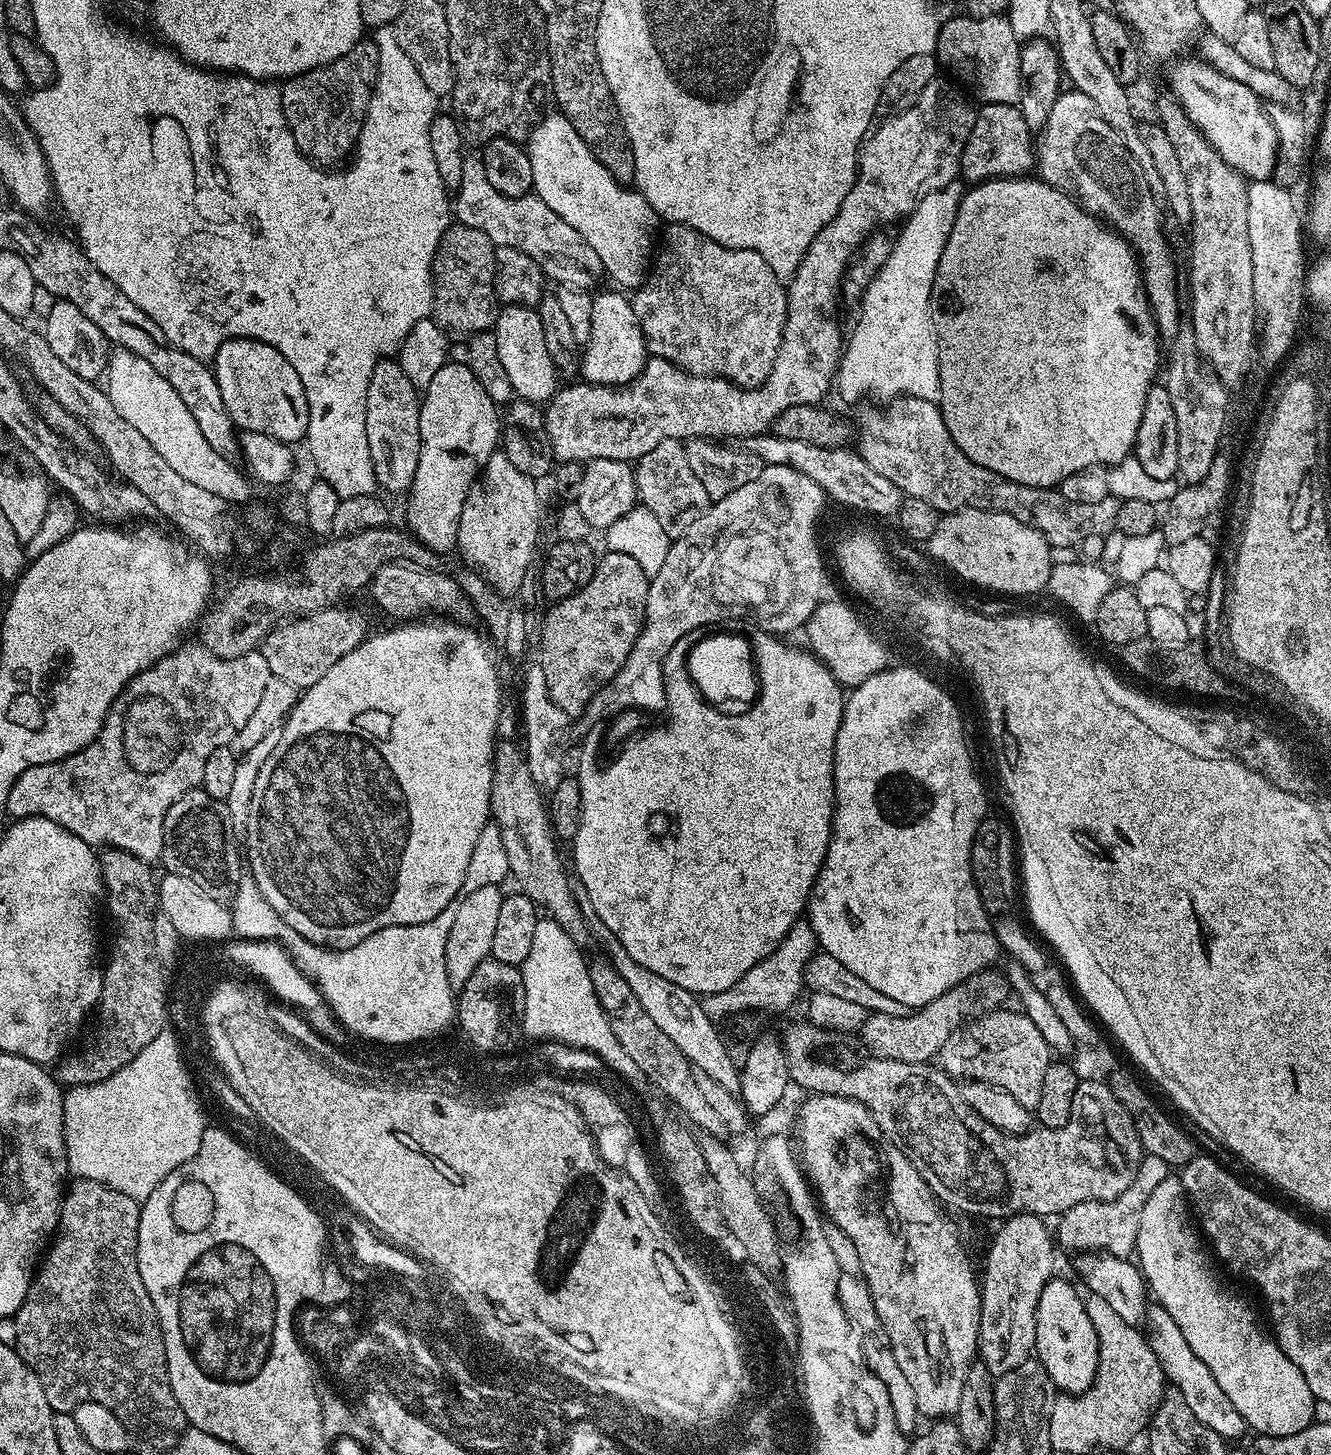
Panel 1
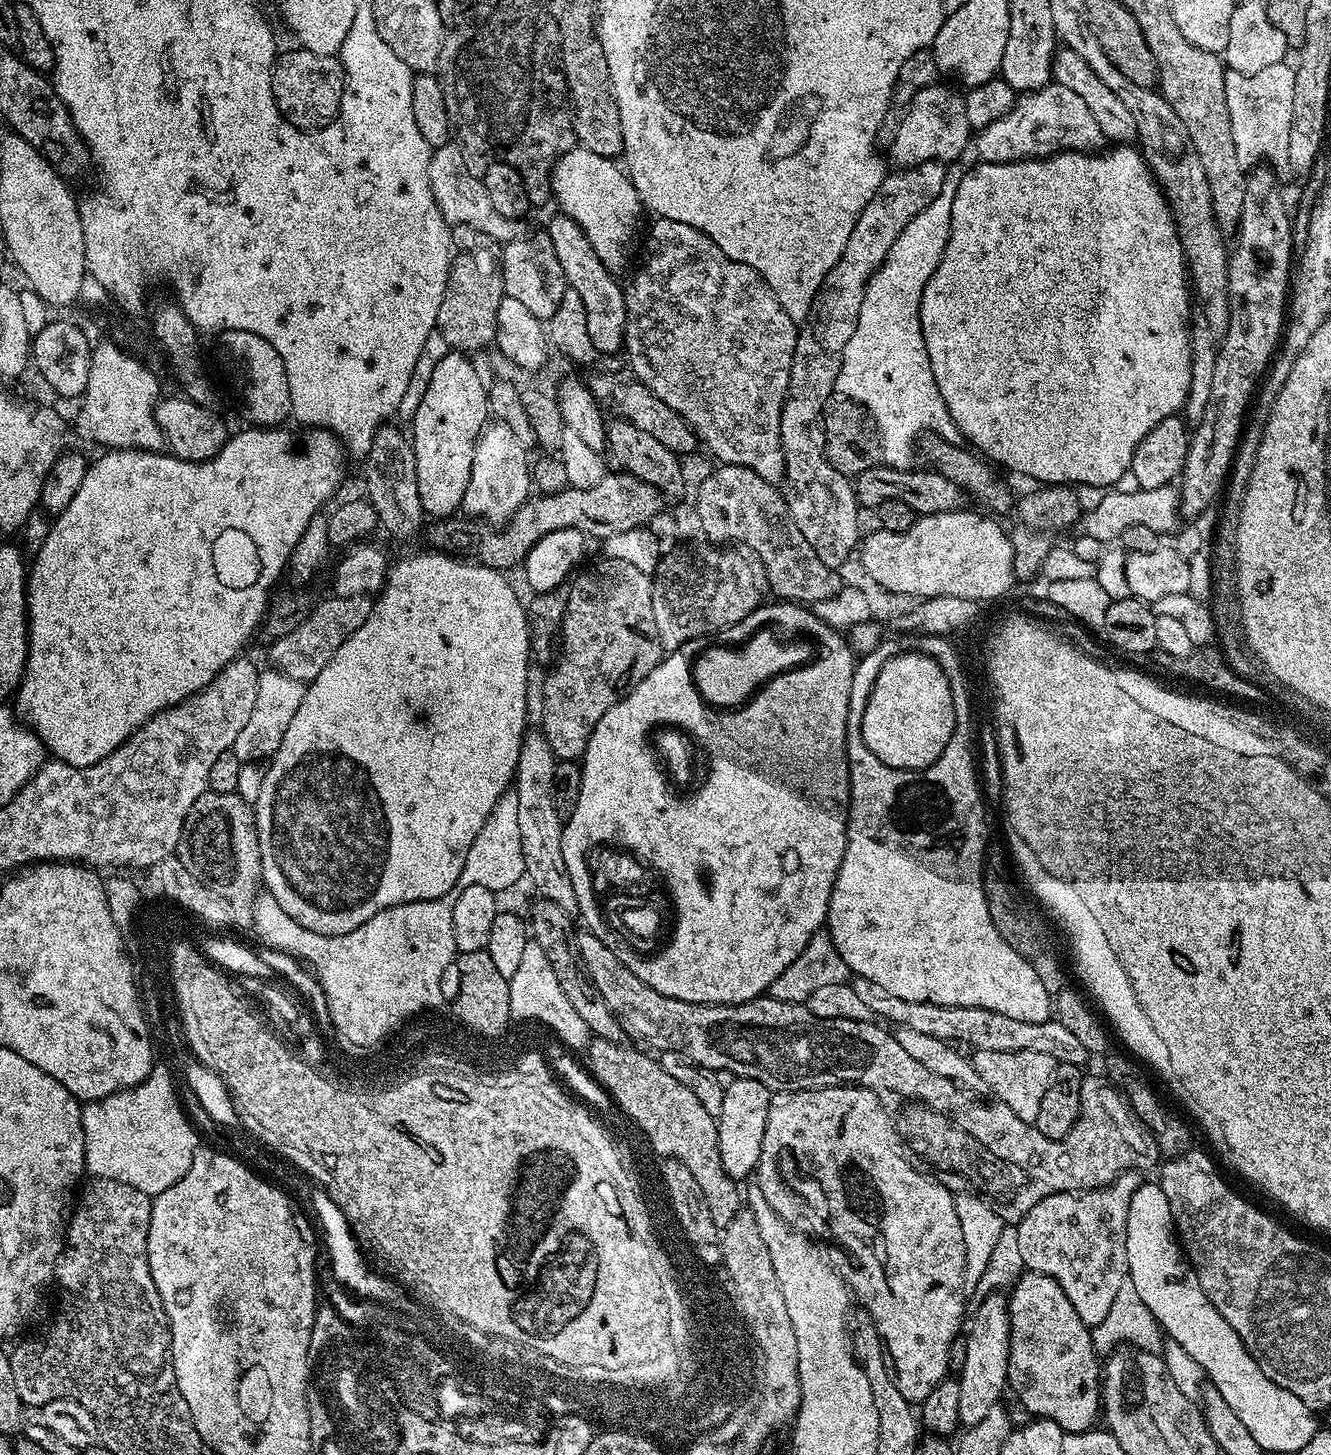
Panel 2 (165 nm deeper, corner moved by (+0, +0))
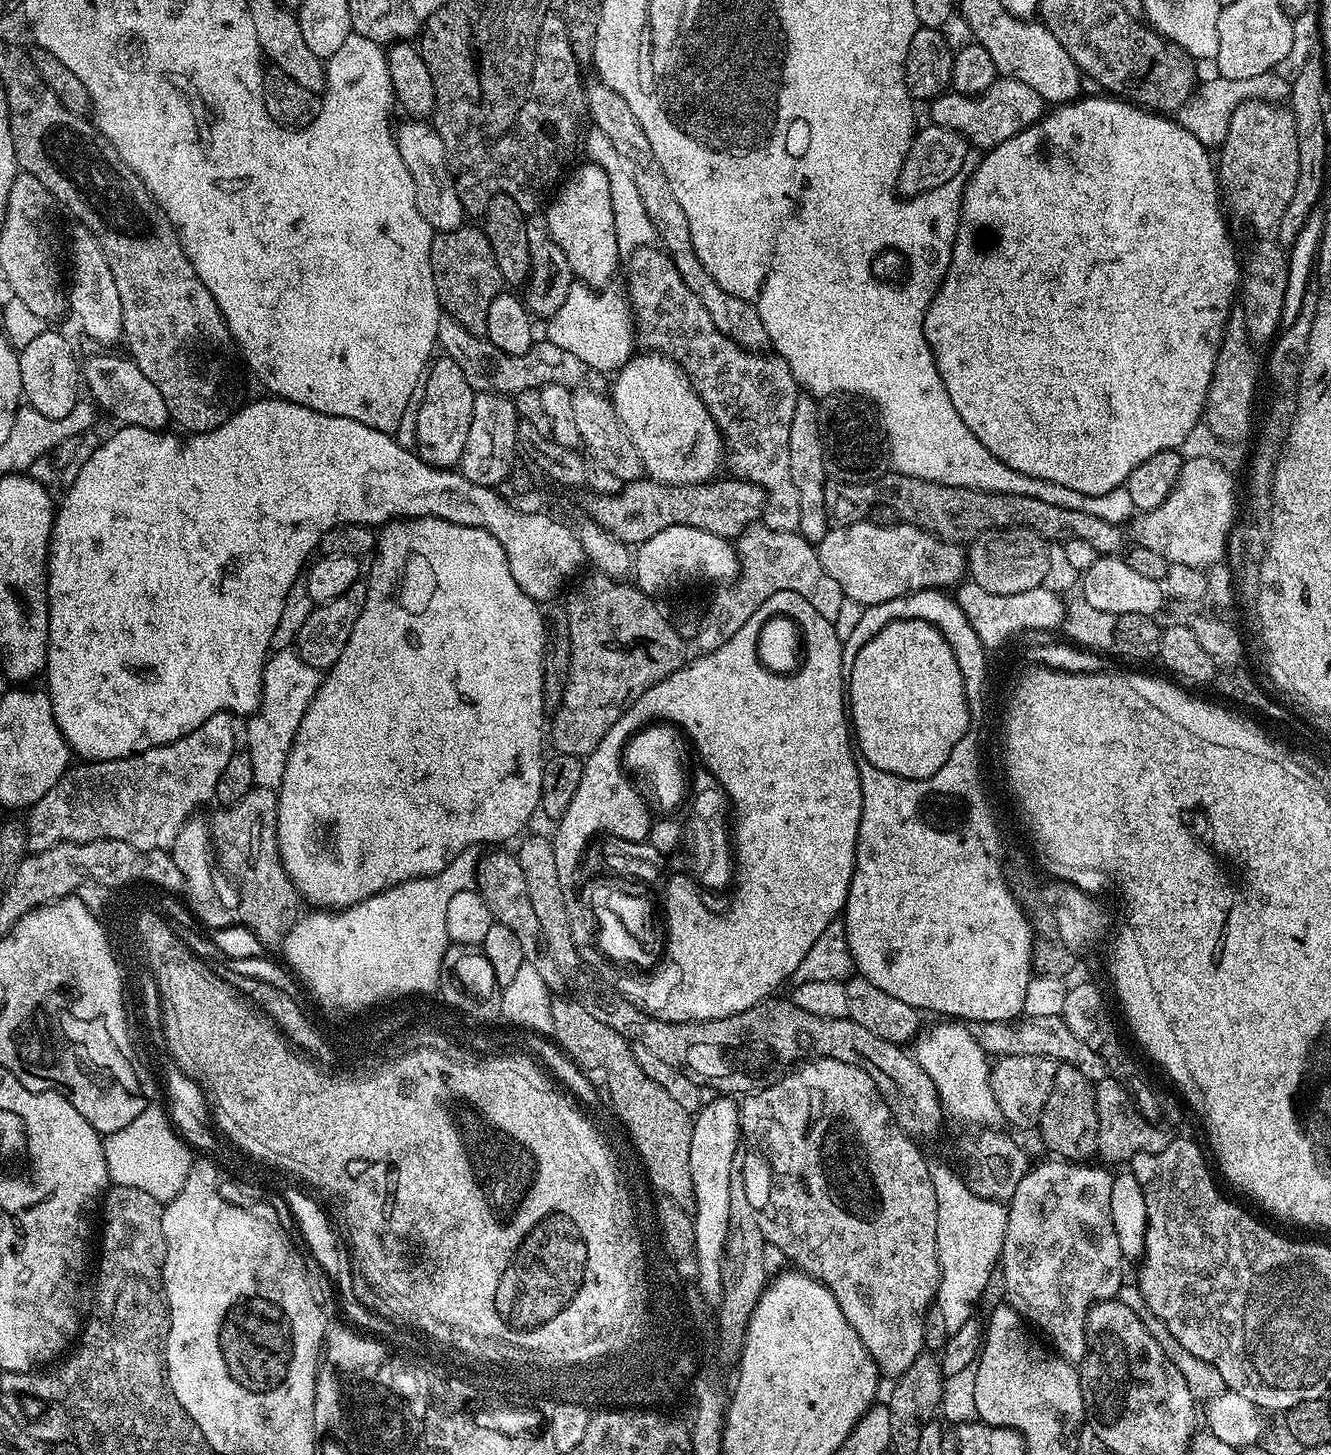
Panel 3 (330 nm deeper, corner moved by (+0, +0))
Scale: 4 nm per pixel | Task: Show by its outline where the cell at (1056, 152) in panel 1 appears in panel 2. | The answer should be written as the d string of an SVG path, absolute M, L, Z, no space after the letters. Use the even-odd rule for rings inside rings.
M1051 82L1036 92L1021 95L1005 116L974 136L974 152L985 164L1009 164L1015 160L1042 160L1058 152L1090 152L1105 147L1106 141L1098 122L1094 122L1086 102L1067 86Z

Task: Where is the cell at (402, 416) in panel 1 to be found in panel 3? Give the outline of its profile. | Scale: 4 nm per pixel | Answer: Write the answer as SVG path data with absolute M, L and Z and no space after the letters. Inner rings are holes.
M413 516L411 518L397 518L389 520L379 529L376 538L376 551L371 557L372 569L367 569L366 606L354 622L354 630L350 630L350 642L346 642L346 650L338 654L338 662L334 662L332 668L327 669L326 675L320 681L320 689L314 694L306 714L302 718L302 726L298 726L298 734L294 734L294 742L290 754L286 758L286 774L282 774L282 782L276 792L276 841L278 842L278 854L286 874L294 882L294 886L300 891L305 901L312 903L316 910L343 910L370 898L374 894L384 892L388 888L398 886L407 880L417 880L423 876L433 876L442 871L458 854L462 854L468 848L476 848L480 844L492 844L488 846L500 846L503 840L511 836L519 837L524 827L532 820L532 815L537 815L540 807L540 791L542 790L542 770L546 759L546 713L542 702L542 674L544 673L544 650L546 647L546 616L541 605L531 600L514 582L514 574L510 574L510 562L506 562L506 550L502 550L502 542L494 538L481 528L474 526L458 526L454 522L440 520L437 516Z

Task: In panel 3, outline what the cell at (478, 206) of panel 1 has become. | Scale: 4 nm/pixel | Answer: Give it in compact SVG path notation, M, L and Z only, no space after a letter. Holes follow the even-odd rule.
M411 118L397 123L394 128L396 144L400 148L406 169L410 170L410 178L414 178L414 194L418 202L418 211L422 218L432 227L433 233L449 232L465 223L466 213L458 198L456 181L448 166L446 146L442 146L442 138L438 138L431 123Z

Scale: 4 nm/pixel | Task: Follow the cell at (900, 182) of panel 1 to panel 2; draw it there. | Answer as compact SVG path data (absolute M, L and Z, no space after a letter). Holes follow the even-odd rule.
M937 82L926 86L922 90L918 90L918 94L914 94L914 98L904 109L904 117L895 125L896 133L892 136L892 160L897 169L913 168L927 160L939 160L941 162L949 162L948 160L956 160L964 151L969 151L970 141L974 136L974 129L970 126L970 122L966 118L966 106L964 105L964 96L956 93L955 87L949 86L947 83Z

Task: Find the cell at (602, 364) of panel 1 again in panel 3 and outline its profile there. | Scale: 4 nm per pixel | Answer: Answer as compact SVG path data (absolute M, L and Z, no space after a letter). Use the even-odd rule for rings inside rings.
M591 162L583 163L577 163L567 173L560 185L560 193L547 205L548 229L554 242L562 246L562 254L566 254L566 262L570 262L573 277L589 288L603 290L613 283L612 275L615 274L616 267L619 264L621 267L622 249L614 230L610 178L606 178L606 170L602 170L602 166Z

